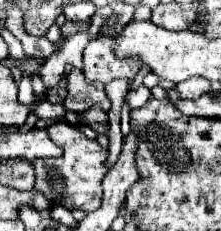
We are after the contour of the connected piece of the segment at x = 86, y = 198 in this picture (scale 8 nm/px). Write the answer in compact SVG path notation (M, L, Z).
M55 123L47 129L51 139L63 149L63 155L59 159L37 159L37 183L35 189L41 191L49 201L55 205L63 205L65 209L81 209L81 211L95 211L101 205L103 187L101 181L109 173L111 165L107 165L109 151L107 147L101 147L97 141L89 141L83 133L69 127L67 123Z

